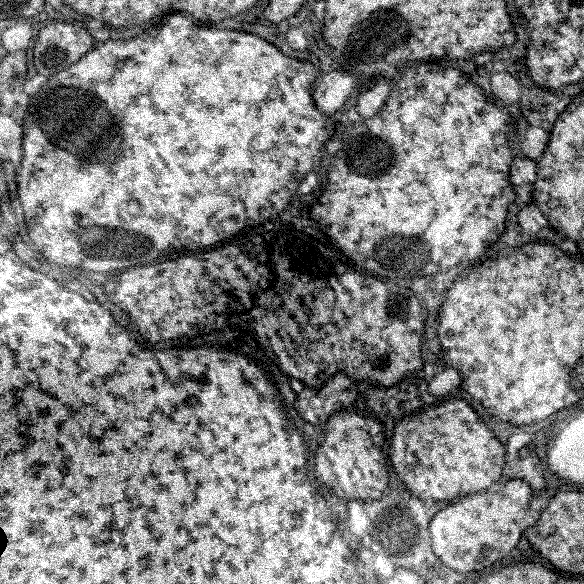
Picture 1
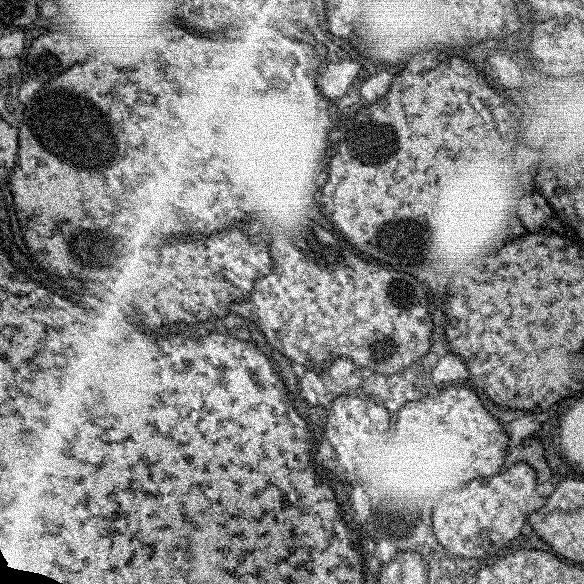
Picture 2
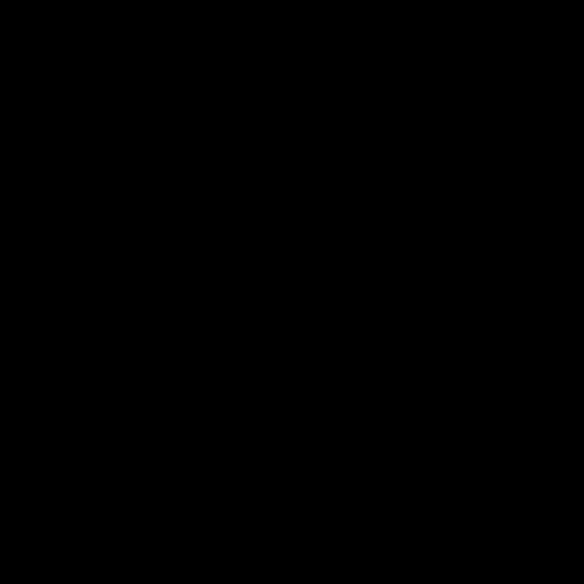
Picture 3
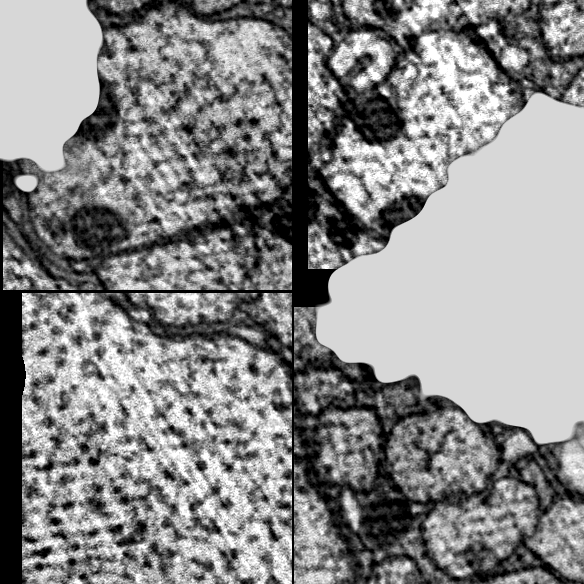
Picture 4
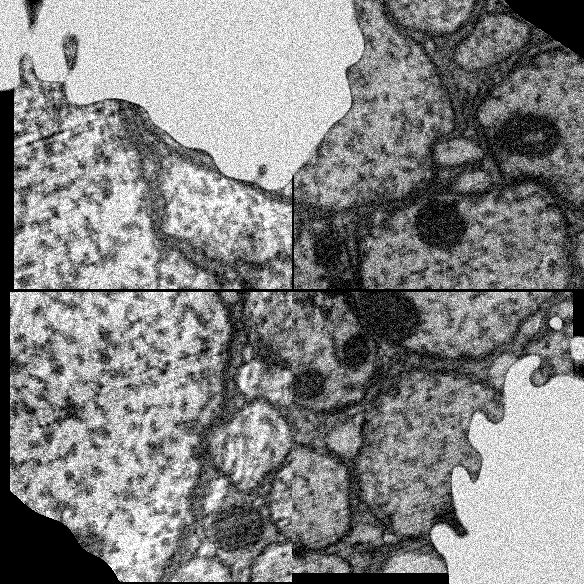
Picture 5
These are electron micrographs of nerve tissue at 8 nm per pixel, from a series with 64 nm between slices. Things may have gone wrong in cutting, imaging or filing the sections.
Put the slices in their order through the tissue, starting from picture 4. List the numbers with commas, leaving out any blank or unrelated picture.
4, 5, 2, 1

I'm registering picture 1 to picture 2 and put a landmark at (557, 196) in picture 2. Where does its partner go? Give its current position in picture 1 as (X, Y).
(552, 206)

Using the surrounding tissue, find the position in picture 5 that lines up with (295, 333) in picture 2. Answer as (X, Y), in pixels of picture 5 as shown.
(268, 328)

